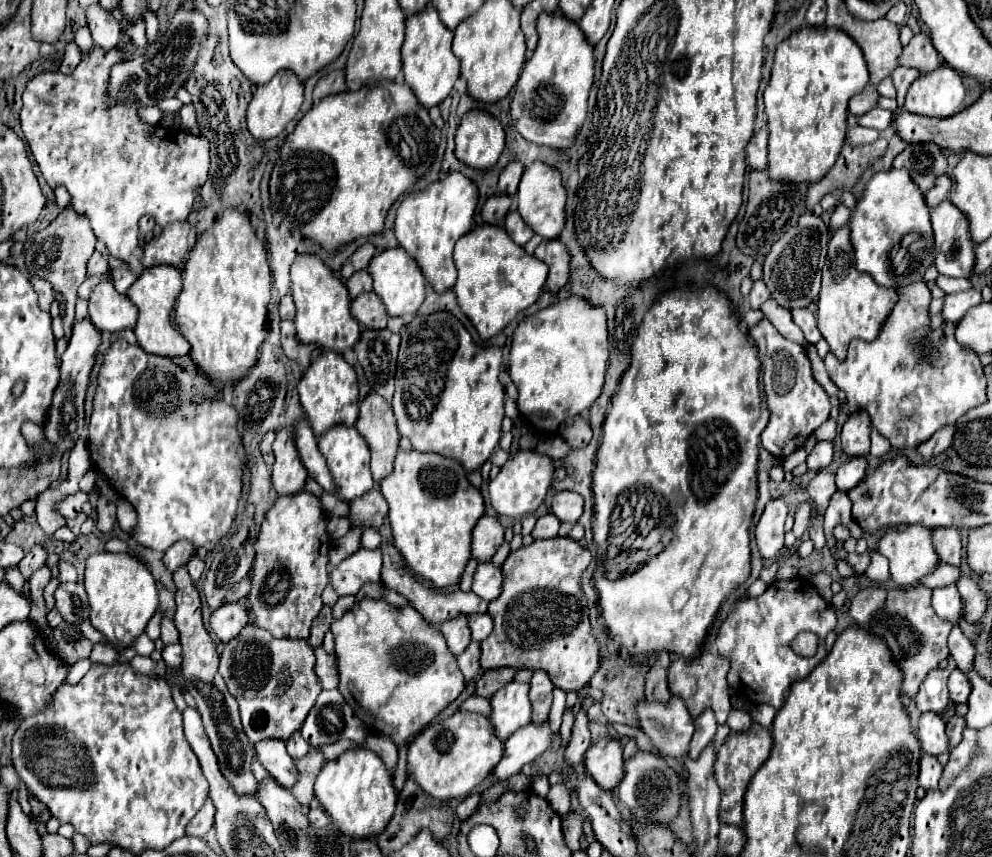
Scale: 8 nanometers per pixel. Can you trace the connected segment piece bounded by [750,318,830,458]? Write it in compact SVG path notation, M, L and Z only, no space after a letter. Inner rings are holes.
M762 320L750 328L750 336L760 350L760 360L764 364L764 390L766 402L770 408L770 422L762 432L762 446L776 458L786 458L798 450L806 438L822 426L830 416L830 396L826 390L812 378L810 360L804 346L786 340L770 320Z

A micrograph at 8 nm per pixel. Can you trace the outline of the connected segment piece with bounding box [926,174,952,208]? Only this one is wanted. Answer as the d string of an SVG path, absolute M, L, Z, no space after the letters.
M944 174L942 178L938 178L936 186L934 186L932 190L928 190L928 194L926 194L926 204L928 204L930 208L938 206L942 200L946 200L946 198L948 198L950 188L952 188L952 180Z

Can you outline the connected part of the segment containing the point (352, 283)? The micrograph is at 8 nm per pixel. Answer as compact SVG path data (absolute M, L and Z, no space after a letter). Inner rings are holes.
M358 270L358 274L350 276L350 280L346 280L346 288L348 288L352 300L354 300L360 292L372 290L372 278L370 278L370 272L368 272L368 270Z

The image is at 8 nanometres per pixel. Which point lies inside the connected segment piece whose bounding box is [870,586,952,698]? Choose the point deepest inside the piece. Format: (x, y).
(917, 637)

